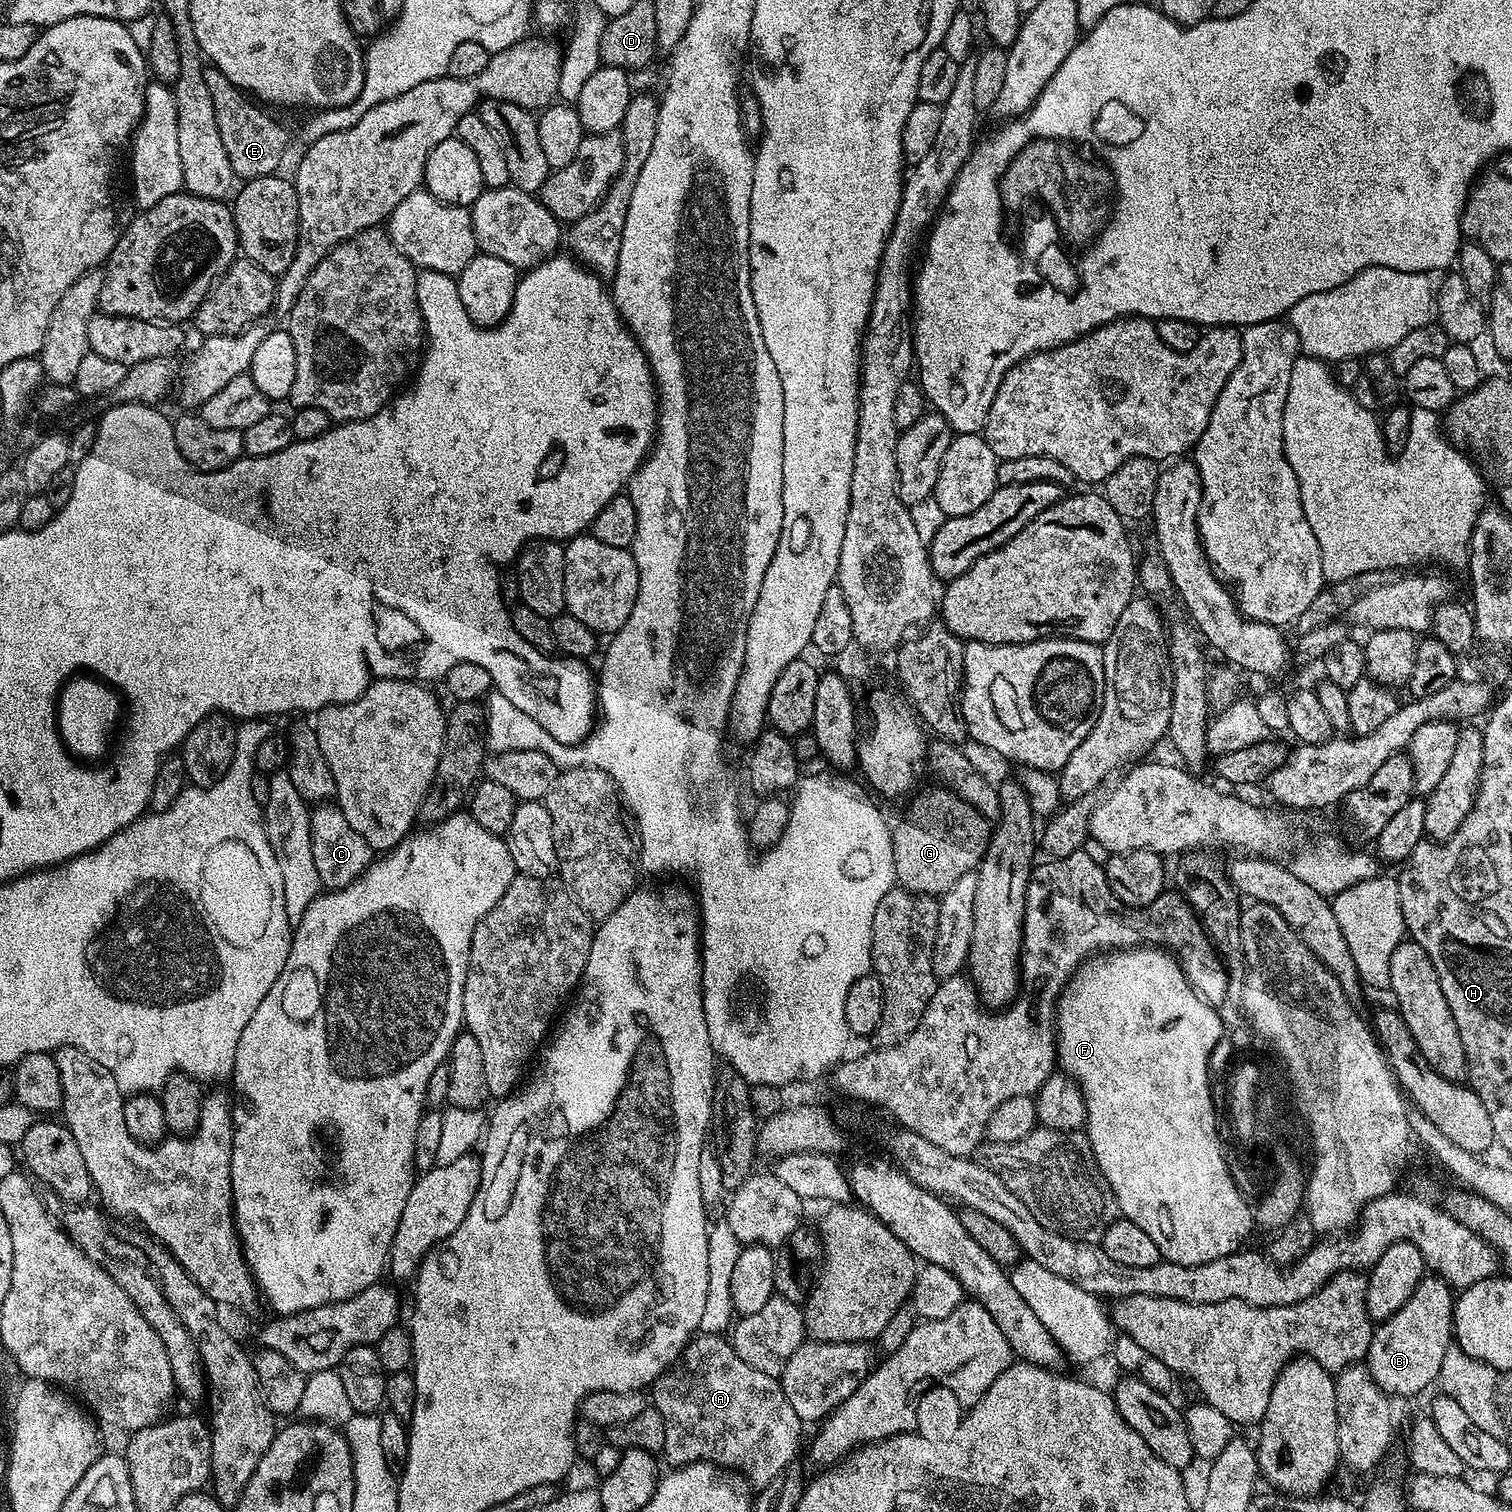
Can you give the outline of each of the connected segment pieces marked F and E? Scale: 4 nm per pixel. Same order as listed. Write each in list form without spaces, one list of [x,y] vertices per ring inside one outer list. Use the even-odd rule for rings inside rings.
[[[1133,946],[1097,954],[1084,961],[1068,981],[1067,988],[1060,993],[1056,1005],[1056,1058],[1059,1067],[1075,1080],[1082,1090],[1086,1102],[1086,1131],[1088,1141],[1094,1150],[1094,1158],[1116,1195],[1120,1207],[1120,1216],[1132,1220],[1146,1234],[1150,1234],[1154,1246],[1158,1246],[1161,1257],[1167,1263],[1182,1266],[1198,1266],[1202,1262],[1214,1262],[1214,1258],[1222,1258],[1231,1252],[1241,1251],[1244,1239],[1254,1232],[1254,1212],[1244,1201],[1245,1193],[1241,1189],[1228,1184],[1228,1175],[1224,1172],[1224,1164],[1220,1164],[1220,1152],[1216,1152],[1220,1141],[1214,1135],[1218,1123],[1216,1108],[1212,1105],[1214,1093],[1204,1088],[1204,1056],[1208,1056],[1208,1048],[1212,1048],[1212,1040],[1216,1040],[1216,1032],[1225,1032],[1226,1024],[1220,1021],[1217,1009],[1207,1004],[1197,994],[1196,989],[1188,982],[1184,969],[1171,951],[1160,946]]]
[[[205,67],[206,87],[214,102],[214,118],[218,118],[218,134],[222,134],[222,146],[226,146],[226,156],[230,158],[233,177],[247,182],[254,178],[273,175],[284,160],[288,148],[288,132],[255,99],[249,98],[239,88],[235,88],[216,68]]]

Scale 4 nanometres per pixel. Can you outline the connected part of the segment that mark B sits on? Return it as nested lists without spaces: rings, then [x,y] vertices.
[[[1428,1274],[1414,1294],[1410,1294],[1402,1310],[1375,1325],[1366,1367],[1376,1385],[1389,1397],[1416,1396],[1423,1388],[1437,1383],[1442,1370],[1442,1357],[1454,1342],[1453,1311],[1453,1289],[1439,1276]]]

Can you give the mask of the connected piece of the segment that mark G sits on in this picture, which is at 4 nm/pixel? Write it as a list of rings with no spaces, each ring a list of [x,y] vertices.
[[[937,787],[933,792],[911,797],[913,800],[909,802],[904,817],[897,824],[895,821],[892,828],[892,849],[896,884],[911,892],[939,898],[946,890],[950,890],[950,886],[954,886],[954,882],[958,882],[958,878],[962,878],[962,874],[980,867],[980,860],[986,854],[988,844],[992,840],[993,825],[961,796],[947,787]]]

